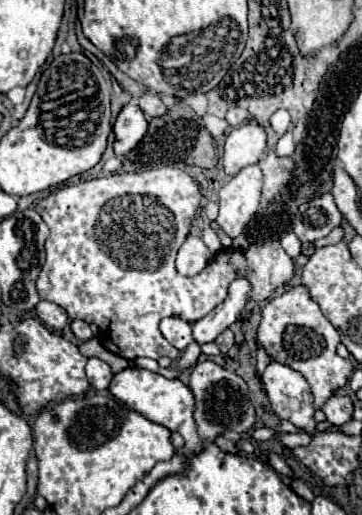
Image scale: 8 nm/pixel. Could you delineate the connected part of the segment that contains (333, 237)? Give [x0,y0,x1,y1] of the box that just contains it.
[315,226,345,248]

